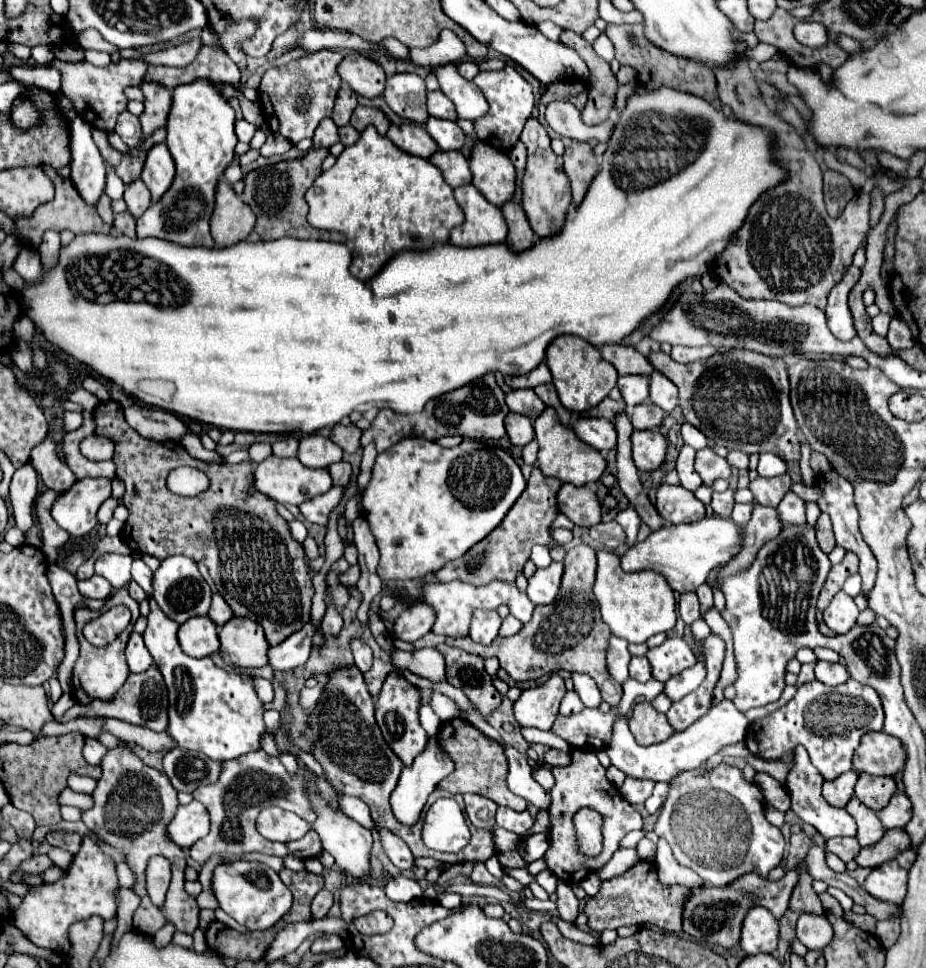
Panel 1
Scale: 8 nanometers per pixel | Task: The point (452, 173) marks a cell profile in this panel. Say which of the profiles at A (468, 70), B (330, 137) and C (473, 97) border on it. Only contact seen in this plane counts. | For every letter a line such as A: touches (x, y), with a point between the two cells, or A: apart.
A: apart
B: apart
C: apart

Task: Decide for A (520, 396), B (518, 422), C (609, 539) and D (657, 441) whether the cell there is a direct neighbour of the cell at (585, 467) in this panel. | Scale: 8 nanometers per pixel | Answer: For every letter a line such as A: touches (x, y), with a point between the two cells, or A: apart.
A: touches (539, 414)
B: touches (533, 429)
C: apart
D: apart

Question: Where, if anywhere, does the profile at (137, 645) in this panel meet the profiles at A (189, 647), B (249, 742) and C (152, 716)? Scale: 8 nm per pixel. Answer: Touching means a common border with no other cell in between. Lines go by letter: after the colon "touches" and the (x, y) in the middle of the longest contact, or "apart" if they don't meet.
A: apart
B: touches (147, 649)
C: touches (142, 671)

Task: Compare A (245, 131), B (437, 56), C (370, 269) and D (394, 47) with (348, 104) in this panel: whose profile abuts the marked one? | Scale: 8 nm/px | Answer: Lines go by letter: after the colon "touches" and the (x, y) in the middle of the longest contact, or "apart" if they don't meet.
A: apart
B: apart
C: apart
D: apart

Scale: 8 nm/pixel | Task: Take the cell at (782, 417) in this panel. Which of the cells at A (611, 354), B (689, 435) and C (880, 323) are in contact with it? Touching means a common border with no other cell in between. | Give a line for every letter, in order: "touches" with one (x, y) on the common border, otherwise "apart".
A: touches (650, 362)
B: touches (700, 431)
C: apart

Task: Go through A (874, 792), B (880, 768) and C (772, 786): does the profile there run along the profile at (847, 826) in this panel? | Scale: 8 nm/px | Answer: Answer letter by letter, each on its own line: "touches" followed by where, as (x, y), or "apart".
A: apart
B: apart
C: touches (789, 796)

